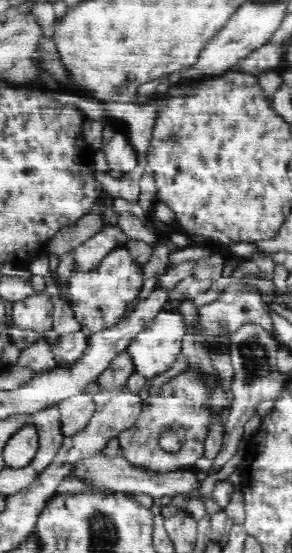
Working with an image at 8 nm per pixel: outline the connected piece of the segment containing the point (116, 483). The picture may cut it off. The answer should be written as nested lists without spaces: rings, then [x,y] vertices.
[[[97,455],[88,458],[88,460],[78,462],[74,474],[86,482],[112,488],[112,490],[118,493],[140,492],[149,494],[152,498],[157,497],[162,499],[162,497],[171,498],[176,495],[189,494],[194,492],[194,490],[200,489],[200,482],[202,482],[202,480],[200,480],[200,476],[198,476],[198,471],[199,470],[192,465],[174,469],[173,471],[155,473],[128,464],[122,456],[118,456],[114,458],[114,460],[106,460]]]

